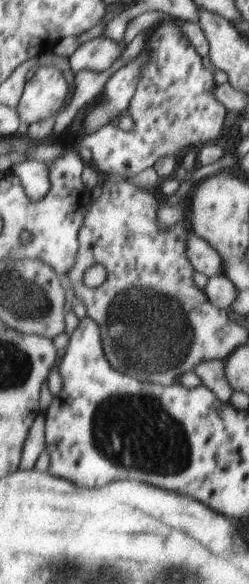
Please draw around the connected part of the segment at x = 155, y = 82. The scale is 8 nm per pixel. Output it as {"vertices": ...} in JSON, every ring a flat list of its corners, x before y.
{"vertices":[[175,16,166,17,156,29,150,34,150,41,144,49,152,51,152,59,144,69,144,77,140,81,140,89,136,91,136,97,132,99,128,113,132,113,132,119,136,119,136,129,124,132,120,126,106,126,98,133,87,134,81,144,91,149,93,153,92,164,98,171,105,175,118,175,124,180,136,177,144,173,146,169,155,167,165,157,177,157,186,147,199,146,200,143,212,143,222,131,222,123,226,117,224,105,220,105,212,97,214,81,210,81,210,73,204,67,202,57,196,53,196,49,188,43,186,37,182,37,178,19]]}

